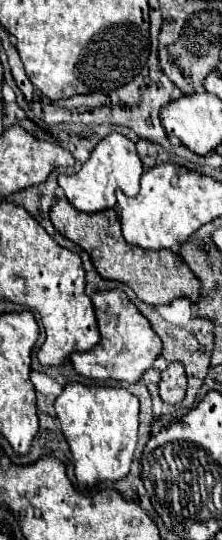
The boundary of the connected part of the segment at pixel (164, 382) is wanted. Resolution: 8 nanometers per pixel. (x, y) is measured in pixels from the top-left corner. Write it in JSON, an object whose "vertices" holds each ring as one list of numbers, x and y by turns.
{"vertices":[[179,361,169,363,169,367,161,373,159,381,159,393,165,403,177,405,183,401,187,389,187,379,185,379,185,369,181,367]]}

